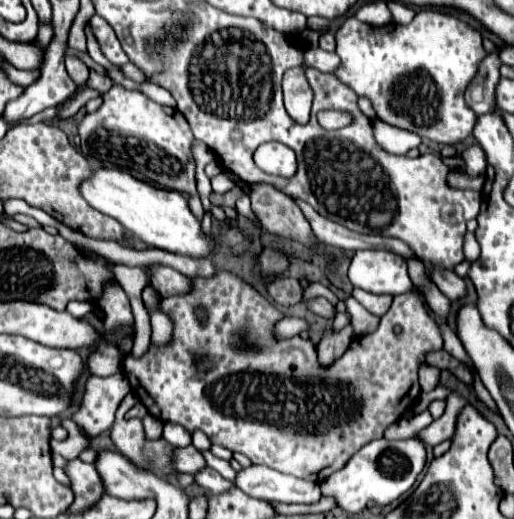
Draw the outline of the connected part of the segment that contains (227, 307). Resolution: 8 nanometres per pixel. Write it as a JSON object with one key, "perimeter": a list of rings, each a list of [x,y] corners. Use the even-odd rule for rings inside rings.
{"perimeter":[[[221,271],[215,277],[195,277],[189,295],[163,299],[161,309],[175,323],[173,341],[161,349],[149,347],[141,359],[125,357],[123,361],[133,393],[147,411],[163,423],[185,427],[189,433],[201,429],[211,443],[243,453],[255,465],[265,465],[307,481],[317,481],[321,471],[323,479],[327,479],[331,473],[345,467],[359,447],[373,439],[381,439],[383,431],[417,403],[421,393],[417,373],[419,367],[427,363],[427,353],[443,349],[441,329],[427,313],[425,293],[419,287],[393,297],[393,305],[381,317],[379,327],[373,333],[355,337],[349,349],[327,367],[319,363],[311,339],[301,339],[299,335],[285,341],[275,339],[271,329],[281,319],[281,313],[253,287],[231,273]],[[199,303],[207,305],[207,321],[199,321],[195,315]],[[395,325],[401,325],[401,335],[393,333]],[[239,337],[243,337],[247,349],[235,347]],[[197,355],[205,355],[205,363],[199,367],[195,365]]]}

